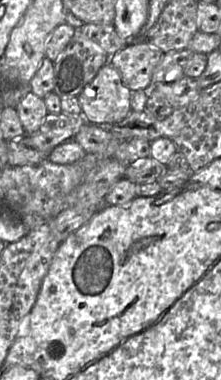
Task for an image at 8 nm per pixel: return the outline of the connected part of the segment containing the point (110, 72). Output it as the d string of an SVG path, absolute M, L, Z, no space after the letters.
M110 63L101 67L77 96L84 119L104 127L116 125L130 114L131 97L132 91Z

